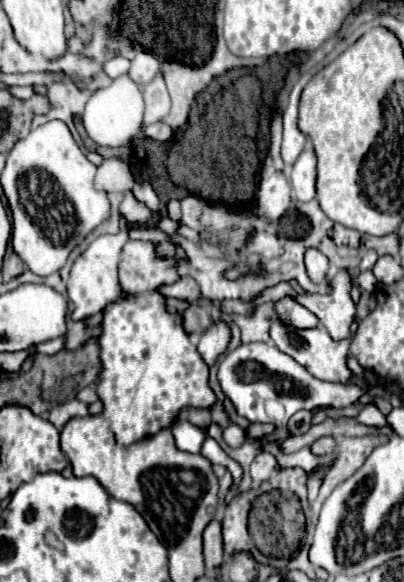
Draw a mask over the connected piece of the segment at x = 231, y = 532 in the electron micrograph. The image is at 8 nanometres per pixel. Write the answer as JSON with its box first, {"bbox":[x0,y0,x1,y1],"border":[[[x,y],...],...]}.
{"bbox":[222,492,266,564],"border":[[[240,492],[226,504],[226,512],[224,512],[224,518],[222,518],[224,552],[226,554],[248,552],[248,554],[254,556],[254,560],[258,564],[264,564],[266,556],[262,556],[258,552],[258,548],[254,546],[252,538],[248,536],[248,528],[246,528],[252,500],[254,500],[252,492]]]}

